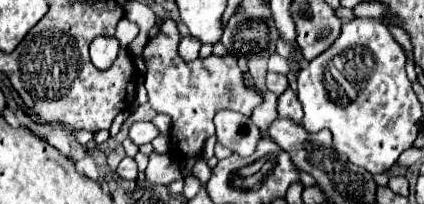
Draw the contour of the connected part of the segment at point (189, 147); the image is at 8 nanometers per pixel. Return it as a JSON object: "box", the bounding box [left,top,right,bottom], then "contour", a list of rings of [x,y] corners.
{"box":[143,20,261,162],"contour":[[[165,20],[161,24],[161,32],[155,40],[149,40],[143,56],[147,64],[145,88],[149,94],[149,102],[157,112],[171,116],[171,156],[177,162],[185,162],[201,154],[201,148],[209,136],[215,134],[213,116],[217,110],[231,108],[251,116],[251,110],[261,102],[261,96],[249,90],[241,80],[243,72],[237,64],[237,58],[231,54],[209,58],[197,58],[193,62],[181,60],[177,52],[179,32],[173,20]]]}

